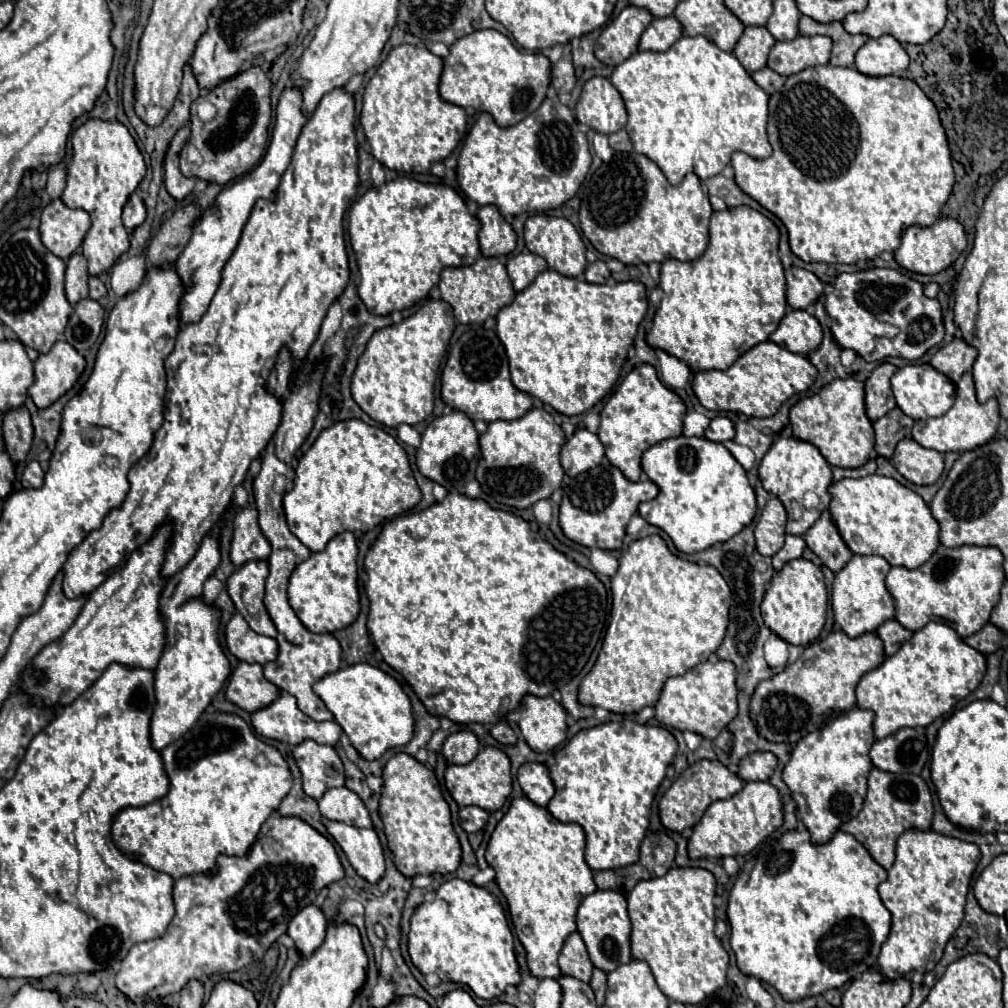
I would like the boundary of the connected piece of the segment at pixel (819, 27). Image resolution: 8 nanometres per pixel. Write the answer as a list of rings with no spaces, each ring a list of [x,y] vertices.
[[[806,15],[800,17],[800,35],[828,35],[828,37],[832,37],[834,47],[832,47],[830,65],[838,65],[838,67],[852,67],[856,51],[868,41],[868,35],[846,33],[840,21],[818,23]]]

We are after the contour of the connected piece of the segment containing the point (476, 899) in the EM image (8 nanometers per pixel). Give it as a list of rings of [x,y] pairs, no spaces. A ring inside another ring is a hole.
[[[458,877],[442,883],[436,899],[414,911],[408,951],[424,975],[436,973],[442,981],[464,983],[482,999],[500,997],[508,985],[520,983],[514,937],[502,905],[488,889]]]

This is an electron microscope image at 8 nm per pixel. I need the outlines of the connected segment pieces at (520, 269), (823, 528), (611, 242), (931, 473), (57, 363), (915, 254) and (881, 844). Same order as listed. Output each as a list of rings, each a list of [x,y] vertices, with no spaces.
[[[520,253],[520,255],[510,257],[506,267],[508,267],[508,275],[512,279],[514,289],[522,291],[522,289],[526,289],[536,279],[538,273],[548,269],[548,263],[540,255]]]
[[[826,509],[820,519],[806,531],[804,535],[806,545],[822,559],[822,563],[832,569],[834,573],[838,573],[850,559],[852,559],[852,551],[848,549],[848,545],[844,543],[844,539],[838,533],[838,527],[834,525],[830,511]]]
[[[618,151],[610,163],[604,163],[590,177],[580,205],[580,227],[584,237],[604,255],[622,261],[624,265],[652,263],[652,261],[692,261],[708,247],[708,221],[712,205],[702,191],[702,183],[694,173],[688,173],[682,183],[670,185],[660,167],[646,155],[636,151]]]
[[[904,437],[904,441],[896,445],[896,451],[890,461],[908,481],[916,485],[930,485],[944,471],[942,455],[934,449],[918,445],[912,437]]]
[[[56,341],[48,353],[34,361],[34,383],[28,389],[34,403],[38,407],[52,405],[78,381],[84,365],[84,357],[68,341]]]
[[[944,217],[944,219],[938,219],[930,227],[918,227],[918,225],[908,227],[906,233],[902,235],[900,247],[894,251],[894,257],[900,263],[900,267],[904,267],[908,271],[936,275],[956,261],[956,257],[966,249],[966,243],[968,241],[966,241],[966,233],[964,233],[962,223],[958,223],[956,219]]]
[[[872,769],[868,777],[868,795],[864,799],[862,811],[840,829],[852,833],[868,851],[870,855],[884,867],[890,869],[894,863],[894,847],[896,839],[906,829],[930,829],[932,825],[932,795],[926,781],[920,775],[912,773],[888,773],[882,769]]]

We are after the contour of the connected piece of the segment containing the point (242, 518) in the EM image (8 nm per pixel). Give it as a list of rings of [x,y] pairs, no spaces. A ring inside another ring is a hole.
[[[244,507],[234,519],[234,537],[230,545],[230,559],[236,567],[248,561],[266,561],[270,555],[270,545],[258,527],[258,511]]]

